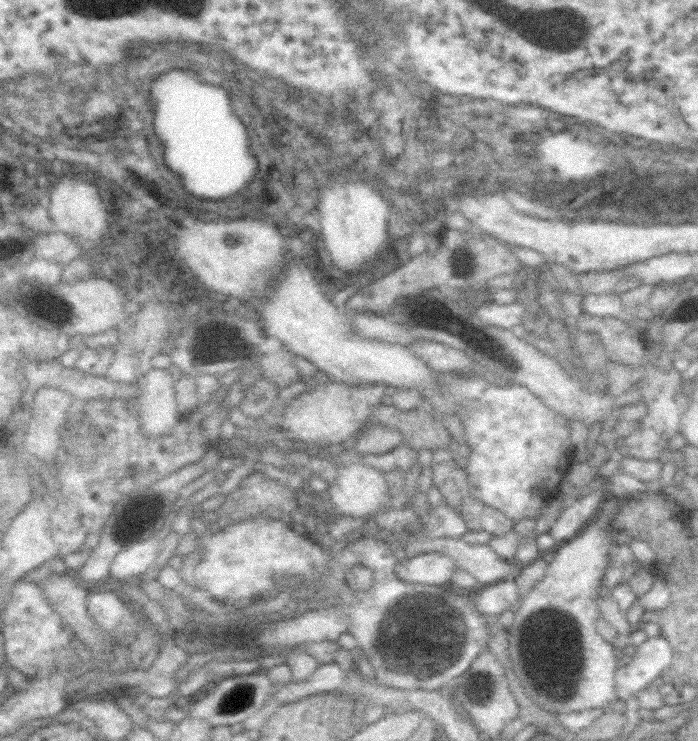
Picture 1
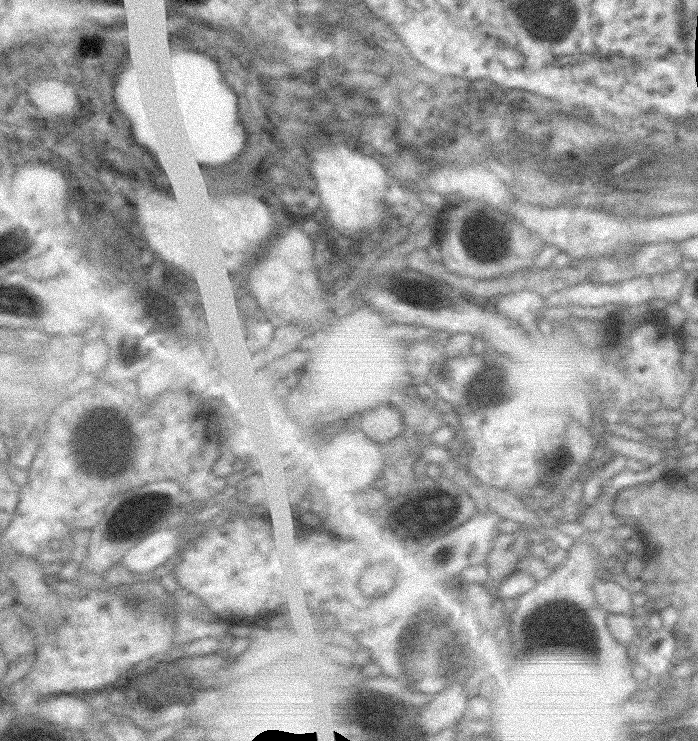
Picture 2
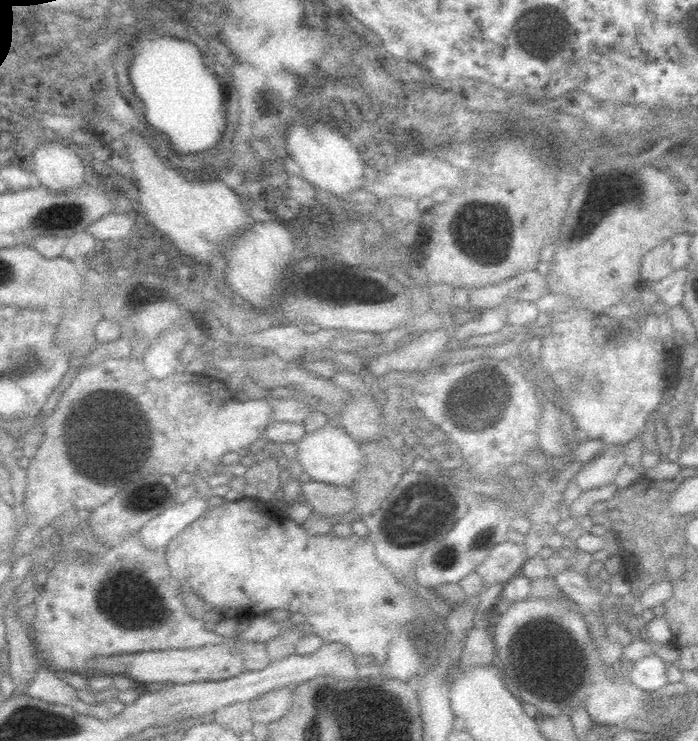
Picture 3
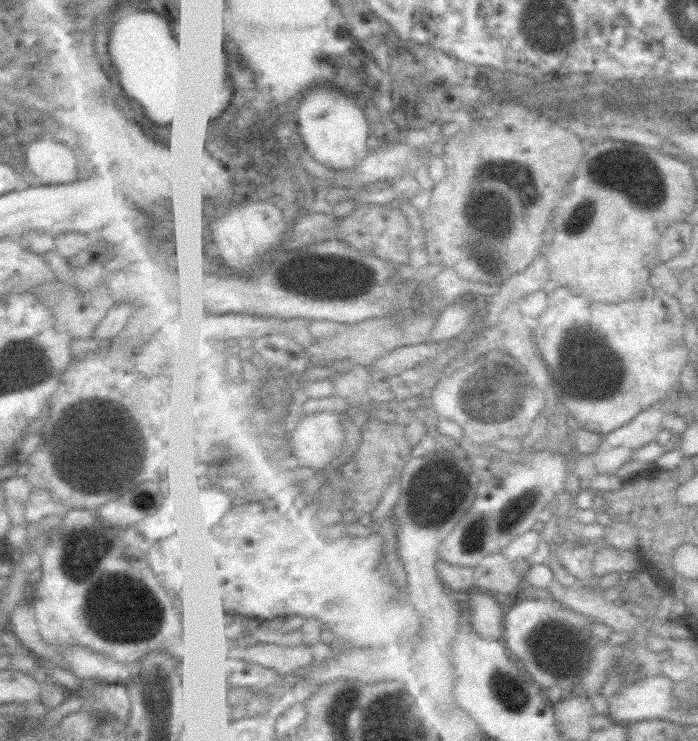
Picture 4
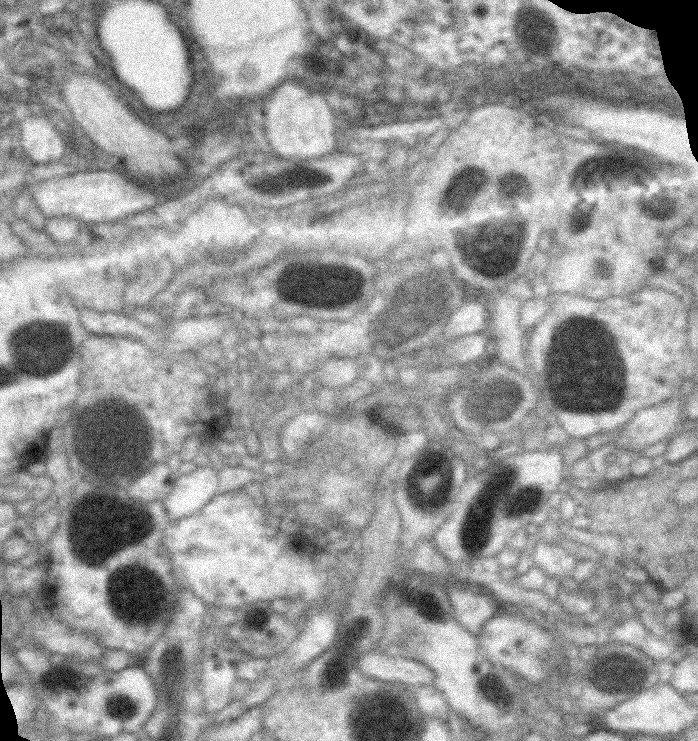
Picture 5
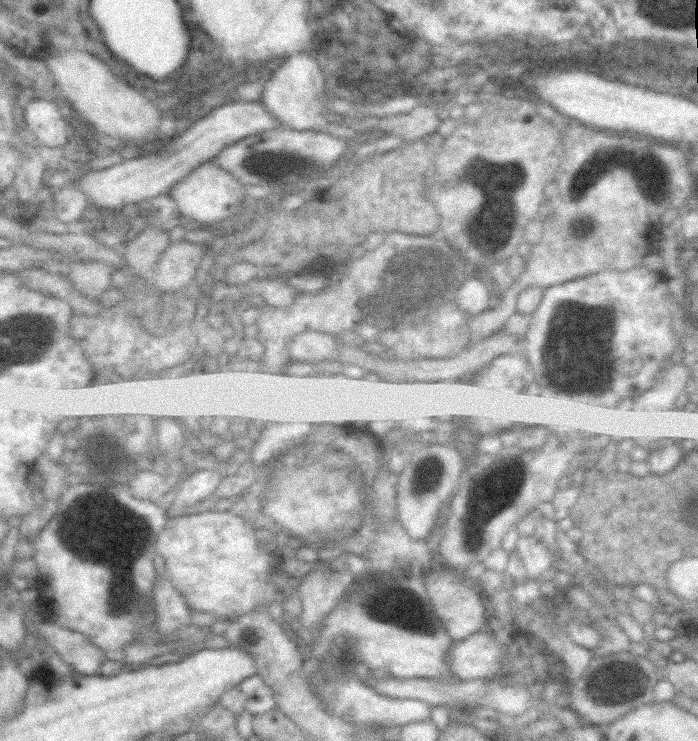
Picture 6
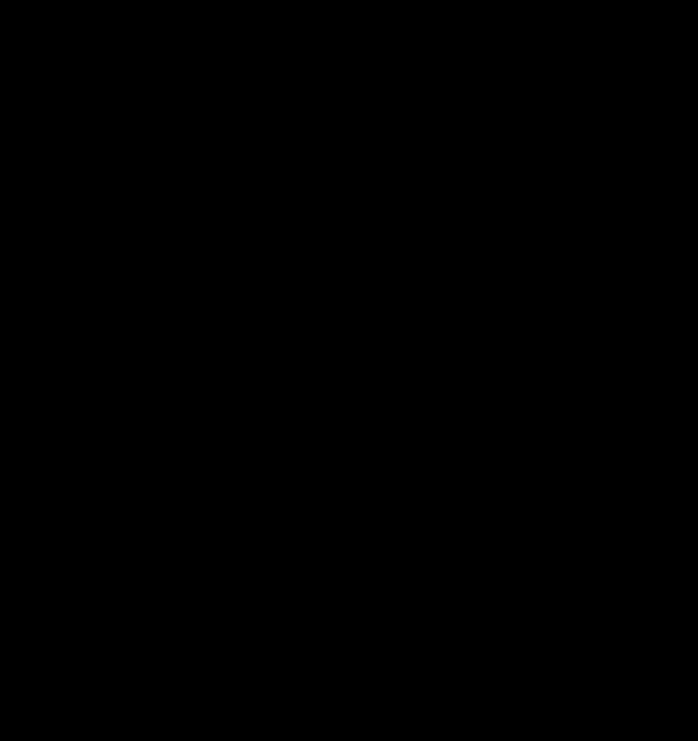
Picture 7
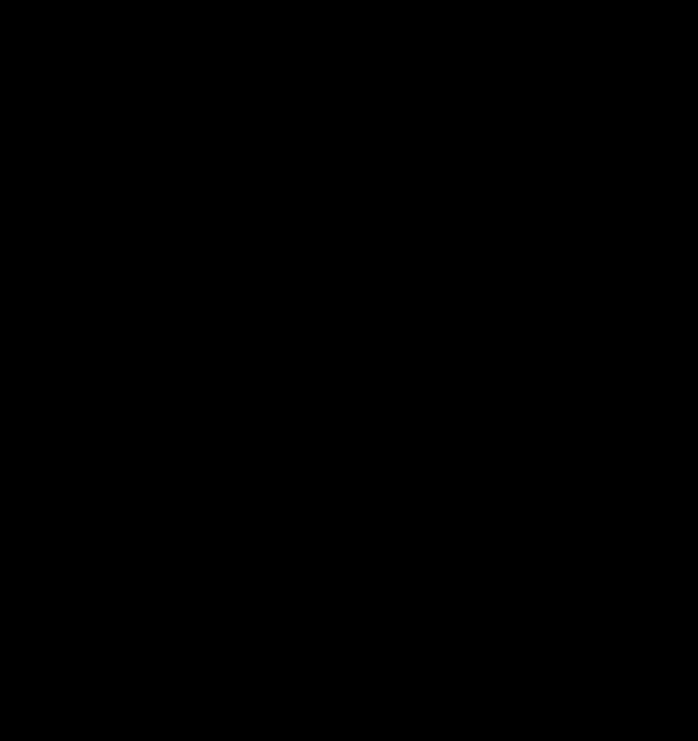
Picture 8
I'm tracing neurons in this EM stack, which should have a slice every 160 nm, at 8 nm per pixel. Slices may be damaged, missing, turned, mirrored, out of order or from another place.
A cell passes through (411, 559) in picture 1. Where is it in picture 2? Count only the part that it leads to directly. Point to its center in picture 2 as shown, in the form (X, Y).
(469, 546)

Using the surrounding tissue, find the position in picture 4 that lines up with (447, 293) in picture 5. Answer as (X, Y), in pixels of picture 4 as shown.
(447, 286)

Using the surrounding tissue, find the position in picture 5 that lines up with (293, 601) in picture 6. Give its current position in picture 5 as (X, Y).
(300, 586)

